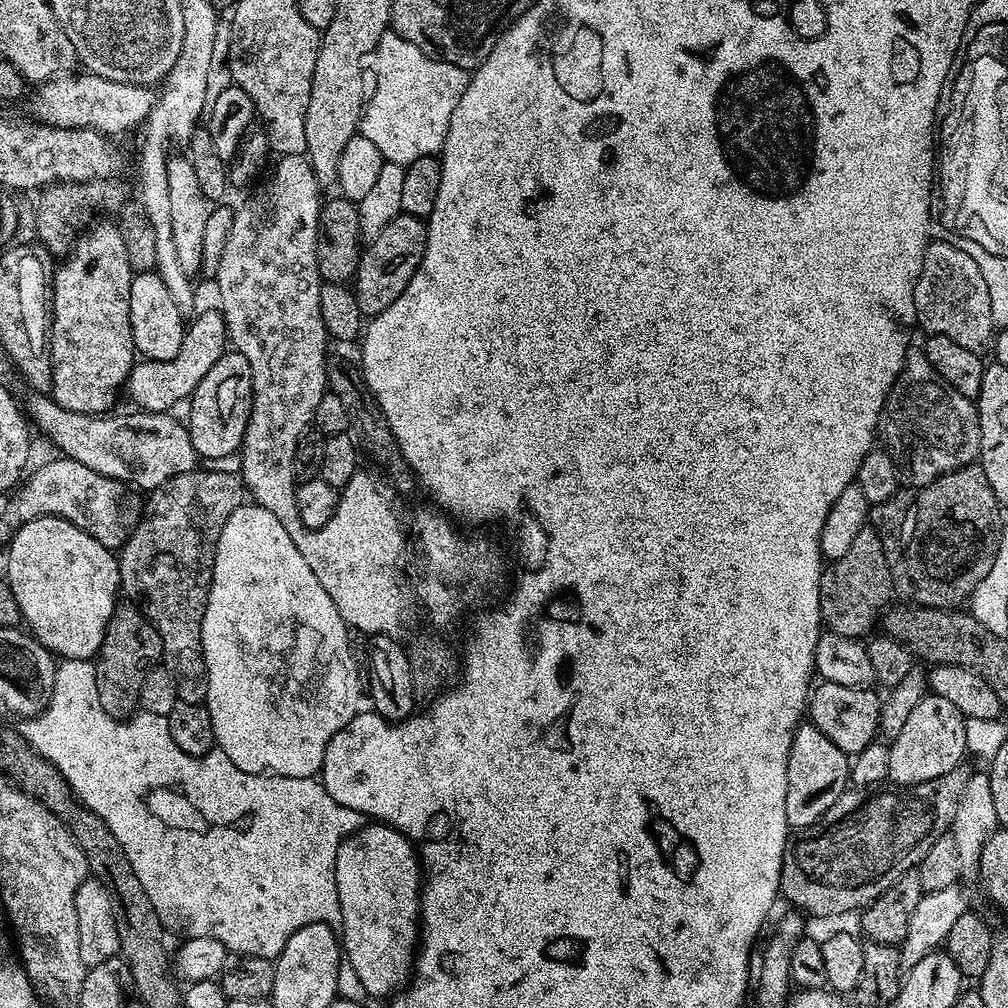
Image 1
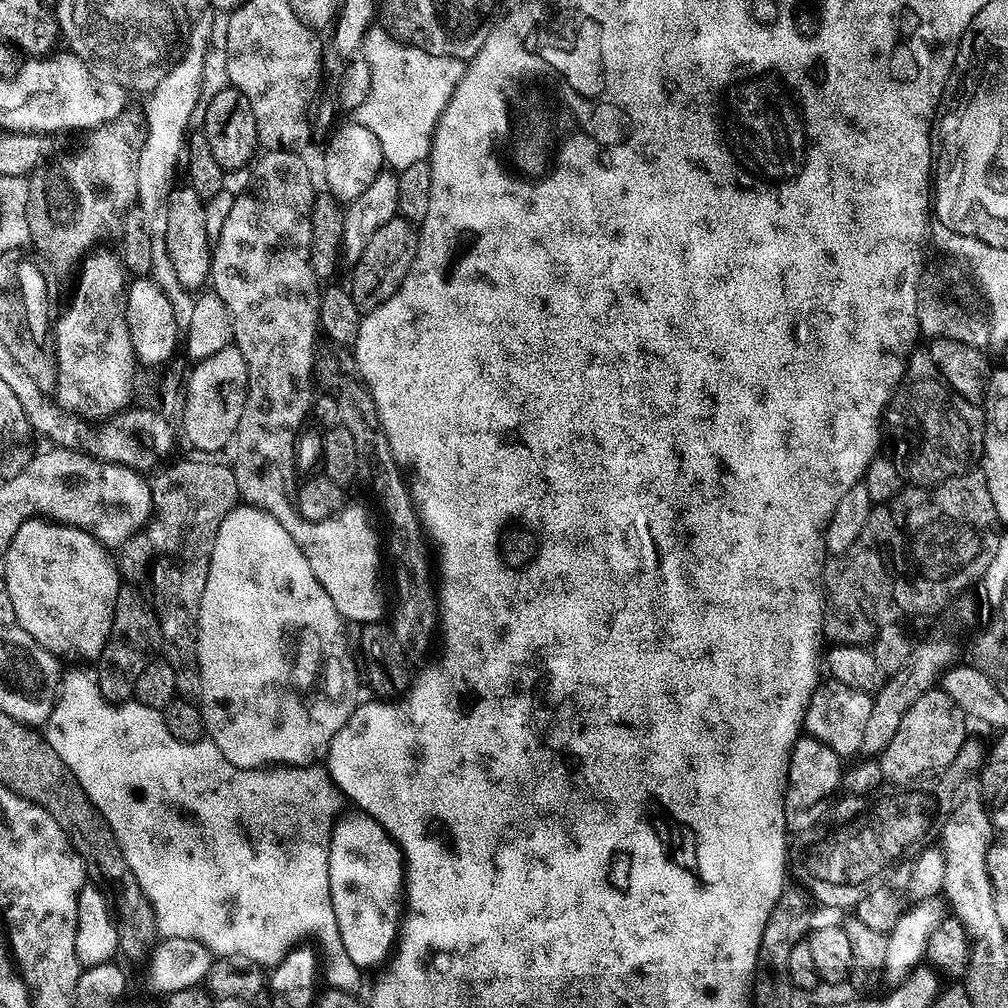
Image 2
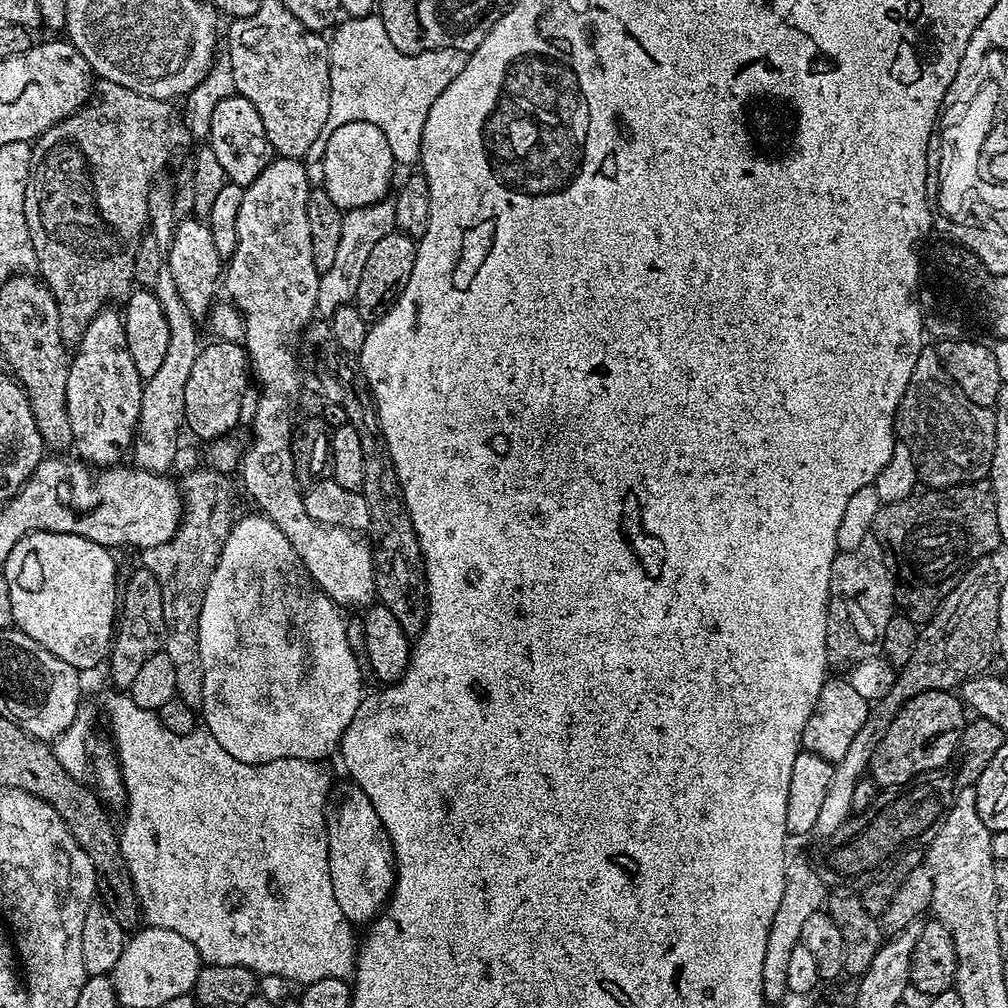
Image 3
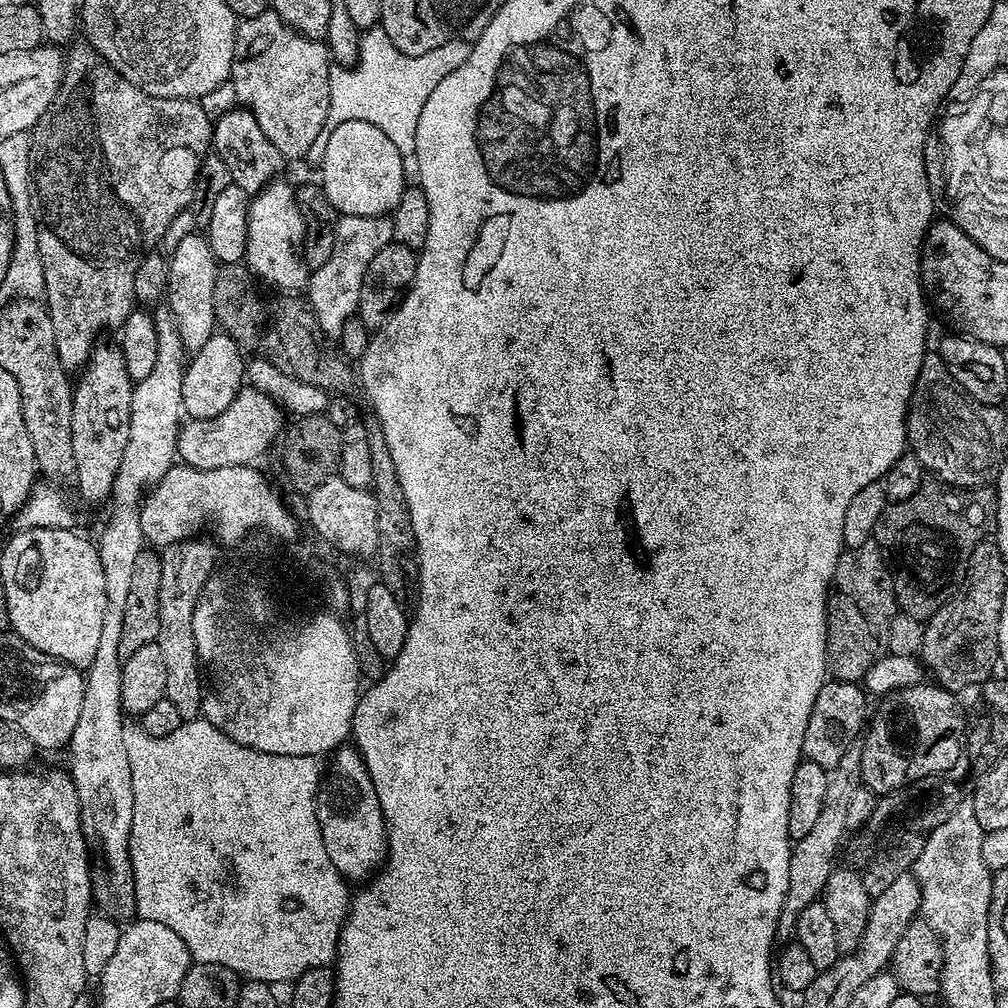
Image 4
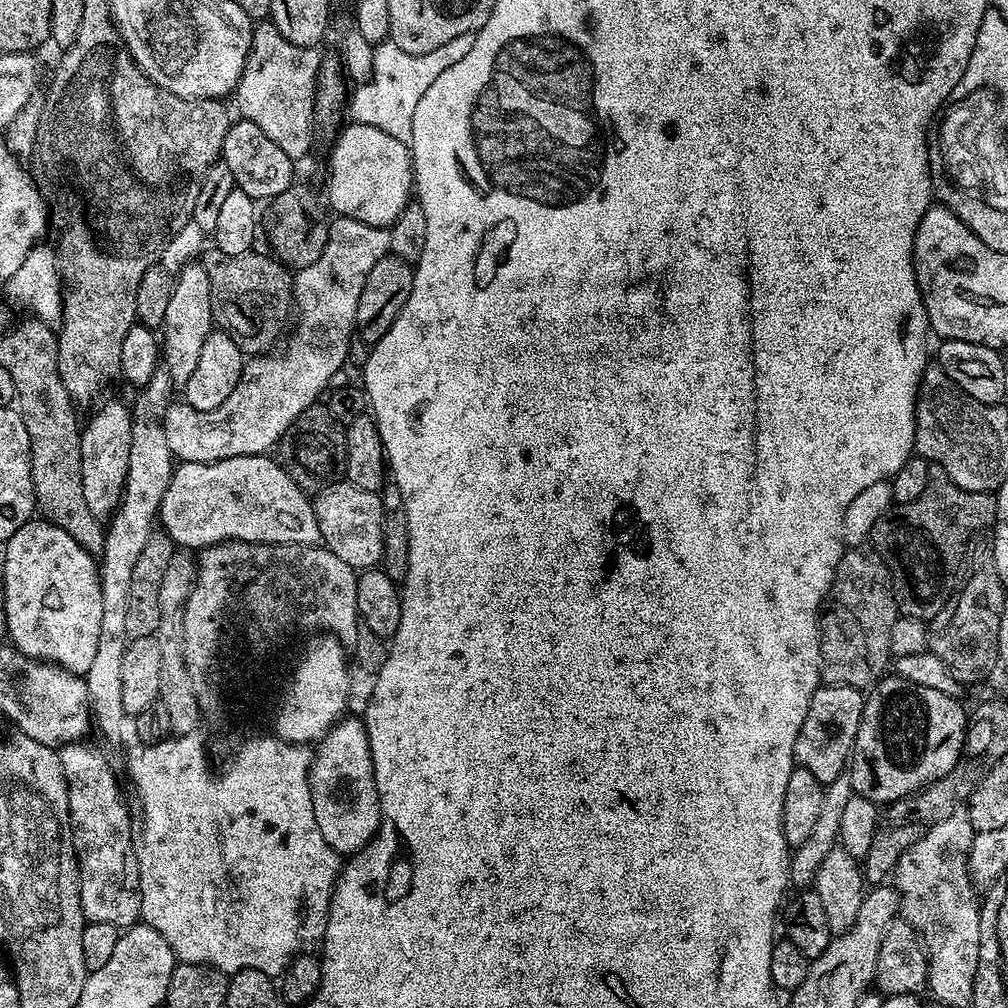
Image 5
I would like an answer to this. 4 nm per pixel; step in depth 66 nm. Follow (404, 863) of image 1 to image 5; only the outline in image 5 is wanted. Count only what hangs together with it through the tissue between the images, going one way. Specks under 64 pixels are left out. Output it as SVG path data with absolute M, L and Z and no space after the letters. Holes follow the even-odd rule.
M360 718L348 719L341 719L339 725L331 728L315 745L314 759L312 765L308 767L308 785L314 814L318 818L318 830L322 830L322 838L326 838L332 849L344 858L356 855L366 842L373 839L374 834L379 833L382 819L378 786L372 779L372 755L370 746L366 743L364 721Z

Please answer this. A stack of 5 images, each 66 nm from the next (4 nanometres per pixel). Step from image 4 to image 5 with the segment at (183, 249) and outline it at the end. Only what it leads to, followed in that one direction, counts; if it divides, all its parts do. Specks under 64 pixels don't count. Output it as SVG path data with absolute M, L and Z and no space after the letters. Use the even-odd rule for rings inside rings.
M193 262L175 273L175 284L162 325L162 368L177 389L184 389L186 382L198 367L202 345L214 330L212 303L210 302L210 278L203 263Z

